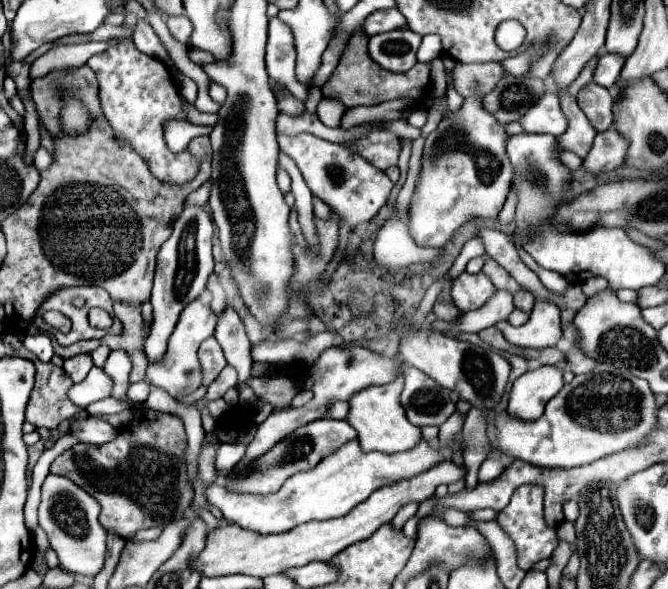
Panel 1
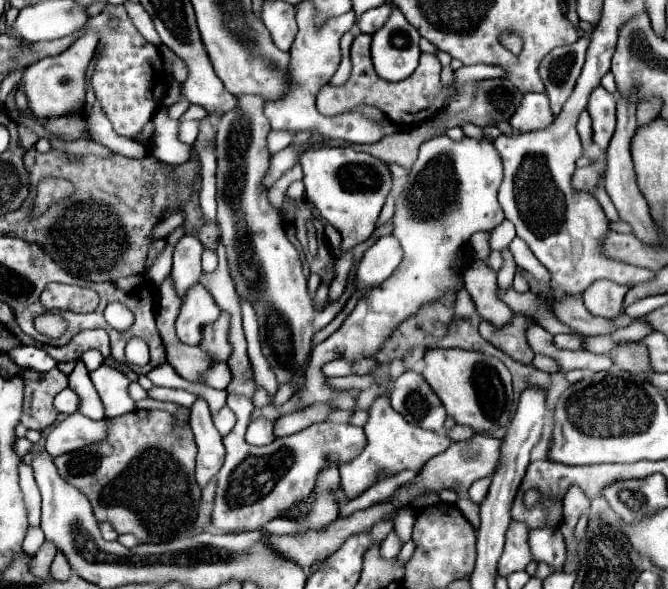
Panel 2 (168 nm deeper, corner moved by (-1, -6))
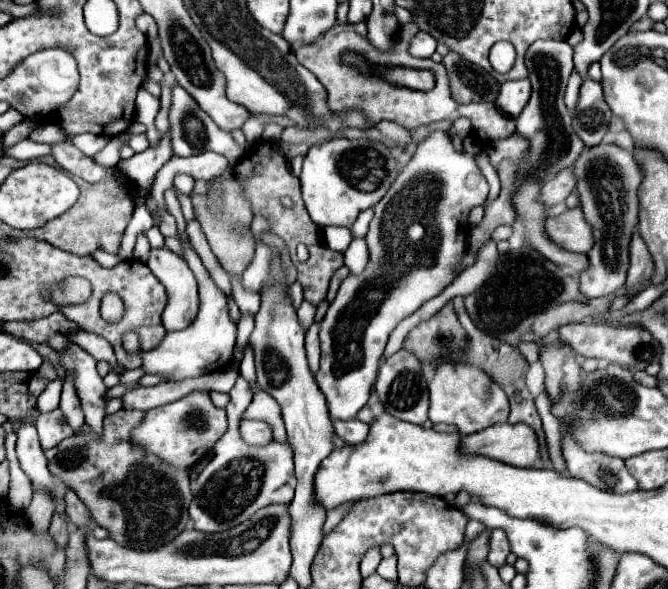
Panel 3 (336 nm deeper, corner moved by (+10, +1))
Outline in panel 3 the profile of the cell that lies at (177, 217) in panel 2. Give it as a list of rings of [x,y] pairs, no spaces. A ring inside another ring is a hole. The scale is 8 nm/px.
[[[141,234],[137,238],[137,242],[133,251],[133,256],[136,260],[146,262],[151,249],[149,241],[145,234]]]

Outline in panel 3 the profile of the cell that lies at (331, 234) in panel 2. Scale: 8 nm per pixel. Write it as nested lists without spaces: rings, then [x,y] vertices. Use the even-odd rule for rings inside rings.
[[[337,226],[323,228],[323,236],[325,236],[325,244],[337,252],[345,252],[353,240],[349,228],[337,228]]]

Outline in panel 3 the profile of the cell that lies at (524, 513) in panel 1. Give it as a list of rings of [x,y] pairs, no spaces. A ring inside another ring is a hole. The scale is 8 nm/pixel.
[[[491,530],[489,532],[489,554],[487,554],[489,564],[493,564],[495,568],[503,566],[509,552],[511,550],[509,550],[509,542],[507,542],[505,532],[503,530]]]

